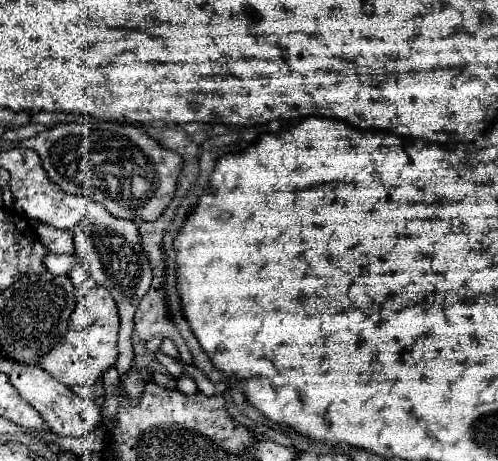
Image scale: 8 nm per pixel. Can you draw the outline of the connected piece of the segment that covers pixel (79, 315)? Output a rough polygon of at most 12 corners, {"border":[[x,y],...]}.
{"border":[[96,281],[38,366],[68,387],[116,363],[120,319]]}

